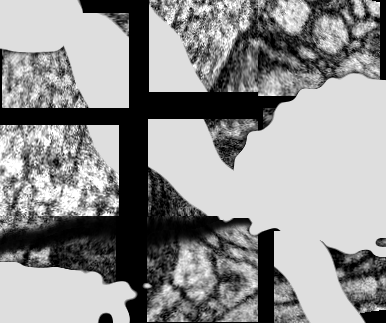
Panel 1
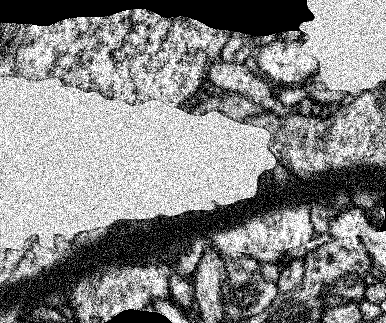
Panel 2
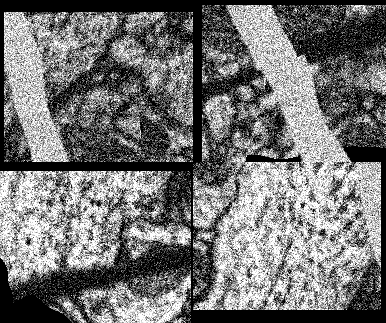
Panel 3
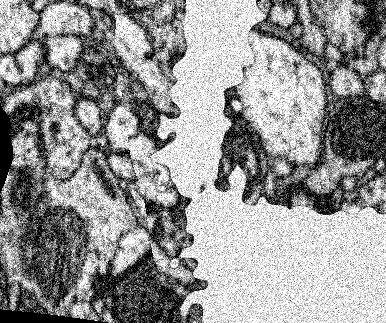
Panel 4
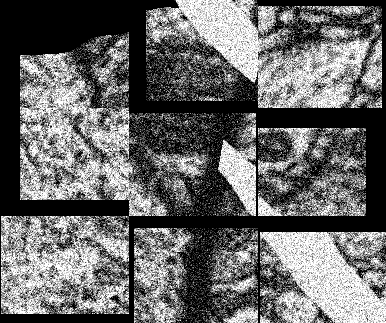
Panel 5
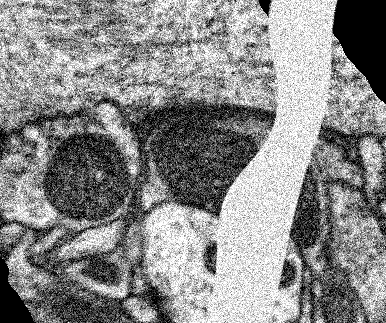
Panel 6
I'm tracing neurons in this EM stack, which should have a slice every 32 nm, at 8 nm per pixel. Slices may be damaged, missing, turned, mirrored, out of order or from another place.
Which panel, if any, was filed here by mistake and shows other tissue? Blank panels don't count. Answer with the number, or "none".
4

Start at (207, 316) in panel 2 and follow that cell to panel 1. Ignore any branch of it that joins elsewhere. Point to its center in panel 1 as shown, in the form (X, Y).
(195, 271)

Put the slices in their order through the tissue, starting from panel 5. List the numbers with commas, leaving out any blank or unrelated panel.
5, 1, 3, 6, 2

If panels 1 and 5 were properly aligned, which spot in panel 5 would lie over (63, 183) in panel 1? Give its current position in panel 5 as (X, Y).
(109, 260)

